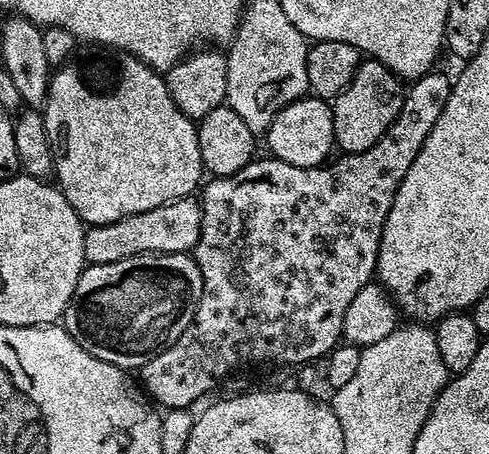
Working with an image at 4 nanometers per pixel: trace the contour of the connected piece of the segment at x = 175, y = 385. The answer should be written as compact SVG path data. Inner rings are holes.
M438 72L425 73L405 90L400 115L390 124L386 134L368 151L339 156L339 161L331 160L317 169L292 167L292 163L284 163L278 157L266 155L263 161L251 160L250 164L244 166L240 171L227 177L214 177L201 186L202 238L198 240L198 246L193 249L192 256L200 267L202 294L192 323L188 323L188 327L184 327L184 335L180 335L180 339L176 339L176 343L172 343L172 347L160 351L160 355L156 355L156 359L143 365L140 370L141 388L155 406L161 407L163 410L190 409L201 397L208 396L217 387L218 381L224 380L229 373L234 373L237 369L246 369L249 365L301 367L307 363L317 362L317 357L322 359L334 352L336 346L343 340L344 311L348 311L352 299L356 299L356 295L360 295L362 288L371 284L372 278L375 276L384 223L388 219L388 211L392 207L396 191L400 187L404 175L408 175L408 167L412 167L412 159L416 159L416 155L420 155L420 147L424 147L424 139L428 139L432 127L436 127L450 98L451 78L448 79L444 74Z

